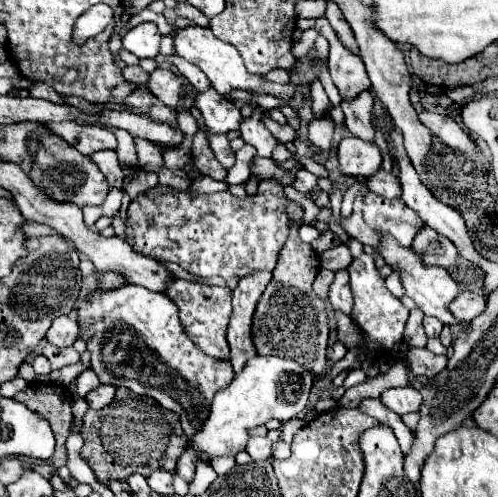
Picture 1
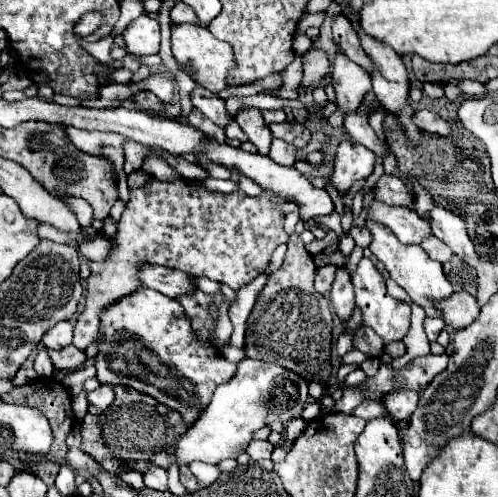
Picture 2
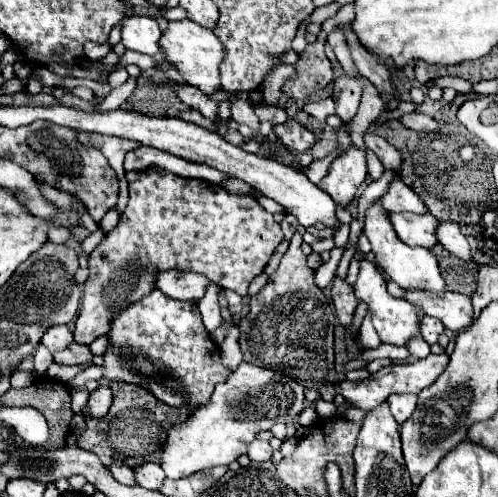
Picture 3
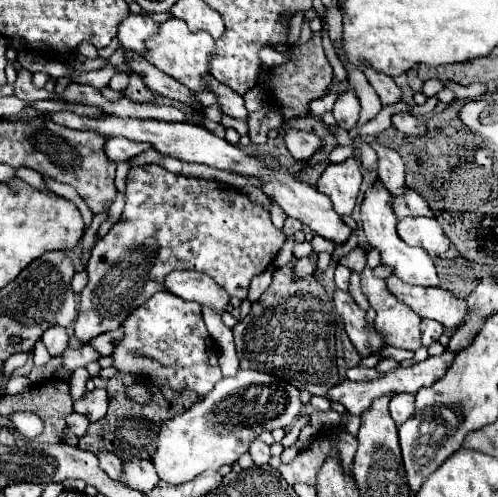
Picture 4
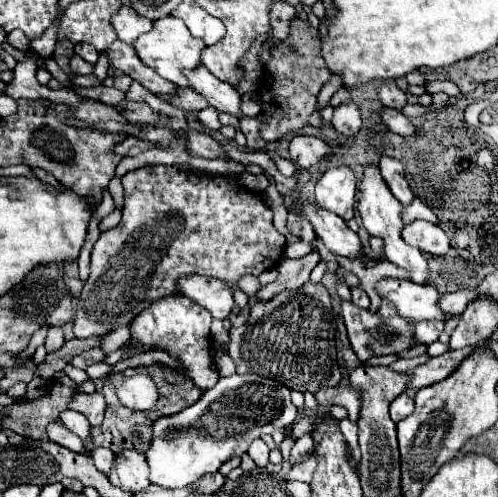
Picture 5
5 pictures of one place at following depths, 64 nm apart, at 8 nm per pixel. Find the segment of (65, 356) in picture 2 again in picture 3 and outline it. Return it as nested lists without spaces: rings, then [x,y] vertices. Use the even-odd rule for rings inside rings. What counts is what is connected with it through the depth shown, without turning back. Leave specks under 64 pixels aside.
[[[72,342],[66,350],[54,354],[54,362],[56,364],[68,364],[68,366],[78,366],[78,364],[86,364],[92,360],[92,352],[88,346]]]

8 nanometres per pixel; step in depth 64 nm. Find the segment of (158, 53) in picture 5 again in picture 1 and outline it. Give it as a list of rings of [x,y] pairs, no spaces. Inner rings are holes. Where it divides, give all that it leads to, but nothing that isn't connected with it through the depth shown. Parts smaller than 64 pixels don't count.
[[[186,26],[182,30],[176,30],[176,34],[174,34],[174,52],[180,58],[196,64],[206,74],[206,78],[210,80],[210,86],[222,96],[226,96],[230,90],[238,90],[238,88],[250,88],[254,92],[260,92],[268,84],[262,76],[248,74],[248,70],[244,68],[244,62],[240,60],[240,54],[236,52],[236,48],[228,42],[218,40],[210,32],[210,28]]]

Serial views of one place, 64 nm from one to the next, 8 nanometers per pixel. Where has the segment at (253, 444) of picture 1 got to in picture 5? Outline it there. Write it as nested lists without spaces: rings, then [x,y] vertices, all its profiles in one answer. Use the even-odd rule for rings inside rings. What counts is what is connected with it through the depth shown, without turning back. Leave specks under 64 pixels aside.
[[[256,438],[248,448],[248,456],[256,462],[256,466],[266,466],[268,464],[268,452],[270,452],[268,446],[260,438]]]

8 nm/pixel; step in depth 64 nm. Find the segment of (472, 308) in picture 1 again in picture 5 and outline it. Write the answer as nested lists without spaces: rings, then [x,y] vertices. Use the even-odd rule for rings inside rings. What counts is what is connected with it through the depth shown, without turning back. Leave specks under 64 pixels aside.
[[[384,278],[374,286],[376,294],[394,304],[402,318],[420,320],[448,320],[438,308],[440,294],[434,286],[414,284],[398,278]]]

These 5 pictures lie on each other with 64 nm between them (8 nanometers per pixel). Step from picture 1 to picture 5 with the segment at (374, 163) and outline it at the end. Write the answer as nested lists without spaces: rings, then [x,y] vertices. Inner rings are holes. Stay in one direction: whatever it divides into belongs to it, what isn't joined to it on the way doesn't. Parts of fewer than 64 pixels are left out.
[[[330,168],[316,184],[316,206],[338,214],[344,220],[354,218],[356,176],[350,168]]]

